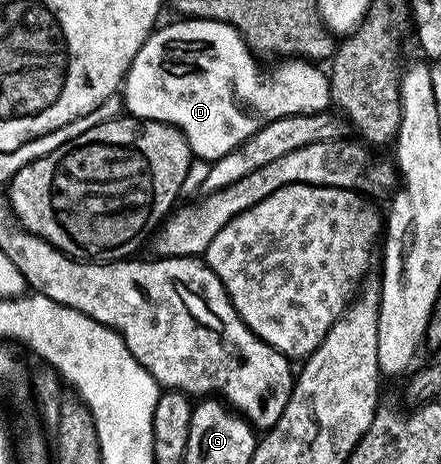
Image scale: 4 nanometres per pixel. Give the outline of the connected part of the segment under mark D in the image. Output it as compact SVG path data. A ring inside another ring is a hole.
M188 17L182 18L180 21L181 23L169 23L164 27L164 25L158 26L156 30L154 30L153 34L149 35L147 37L147 41L145 44L141 46L139 49L139 53L135 53L135 61L132 63L132 65L129 66L129 71L127 74L125 74L125 81L123 84L123 95L125 91L125 103L123 99L123 107L128 114L132 115L135 119L154 119L155 121L159 121L160 123L168 123L170 127L177 127L179 130L182 131L183 134L187 137L187 145L192 149L194 156L198 159L204 159L208 161L212 161L215 159L222 159L224 155L227 153L231 153L235 150L237 146L241 143L247 142L247 140L255 134L255 132L258 131L259 128L267 126L268 123L271 121L275 121L279 117L291 117L292 115L314 115L315 113L319 113L320 111L329 111L331 107L331 100L329 97L329 76L326 74L324 70L320 71L318 64L313 61L306 61L304 59L299 59L296 57L285 57L280 60L281 63L278 65L277 68L274 69L274 71L264 71L263 68L260 67L257 62L259 62L258 56L253 52L249 46L245 43L245 38L240 35L236 31L235 28L233 28L231 25L227 25L223 21L211 21L210 19L190 19Z

